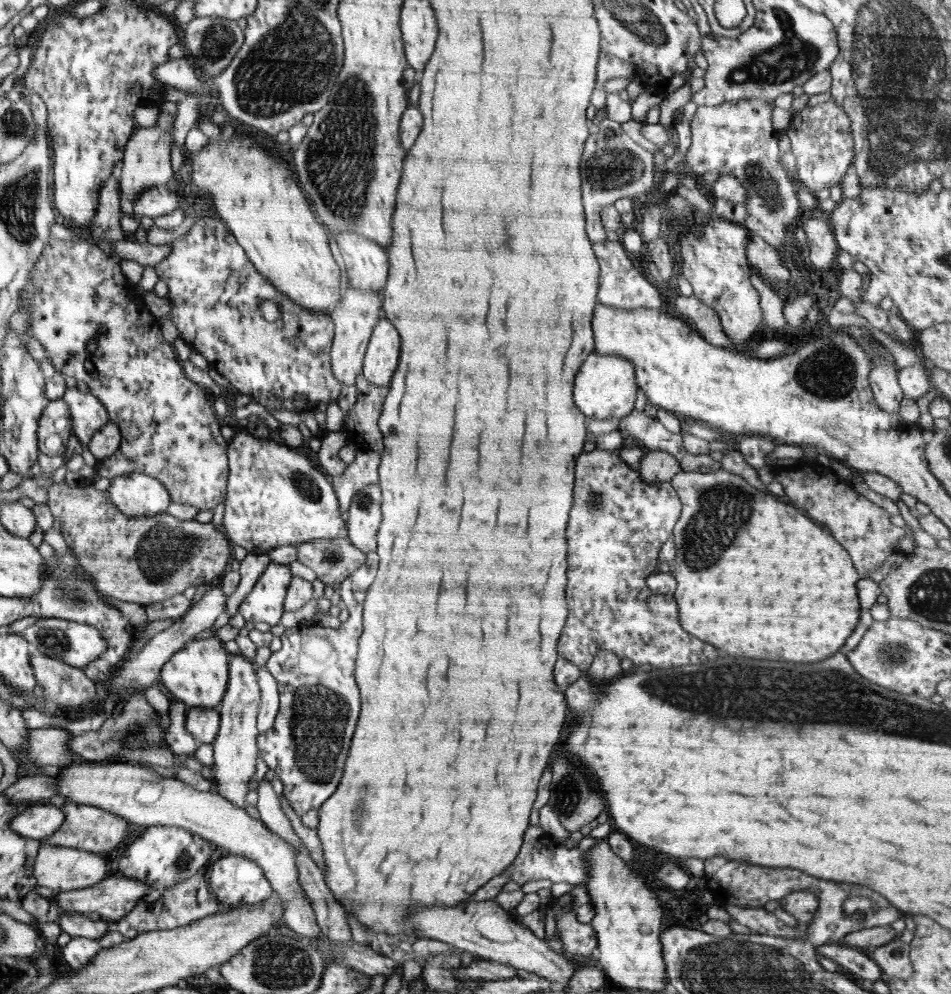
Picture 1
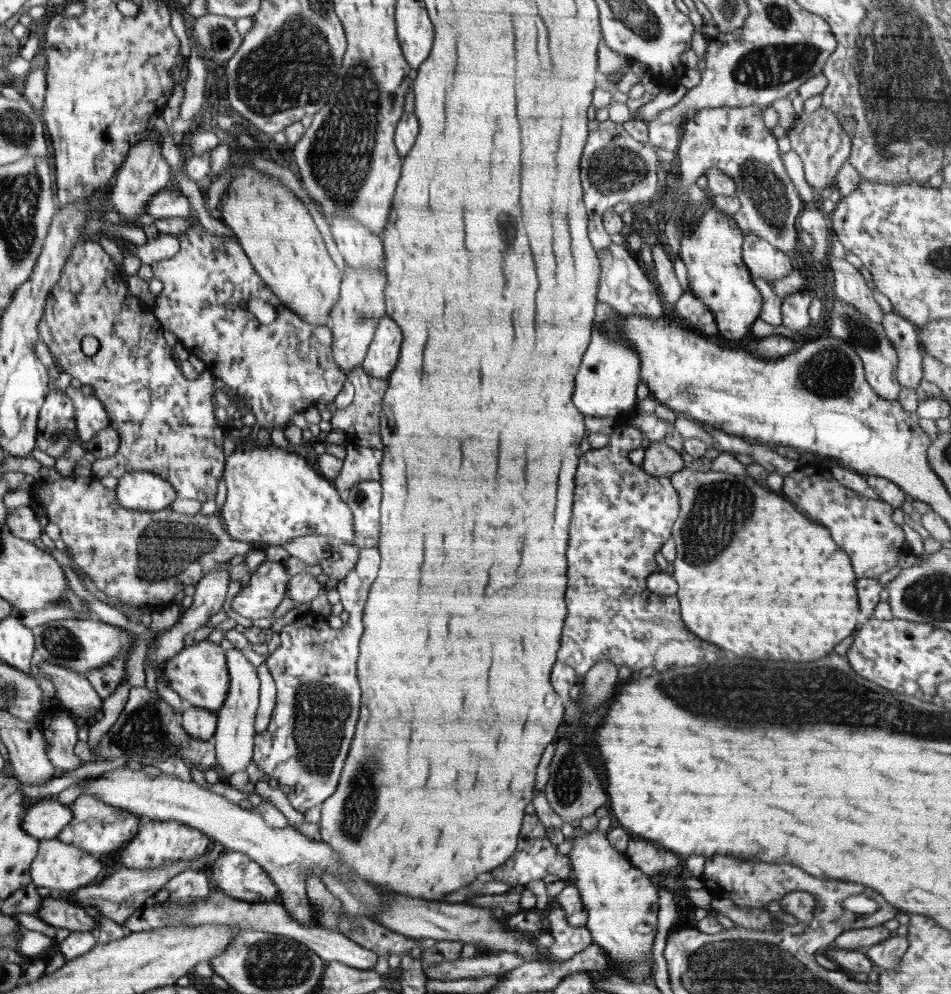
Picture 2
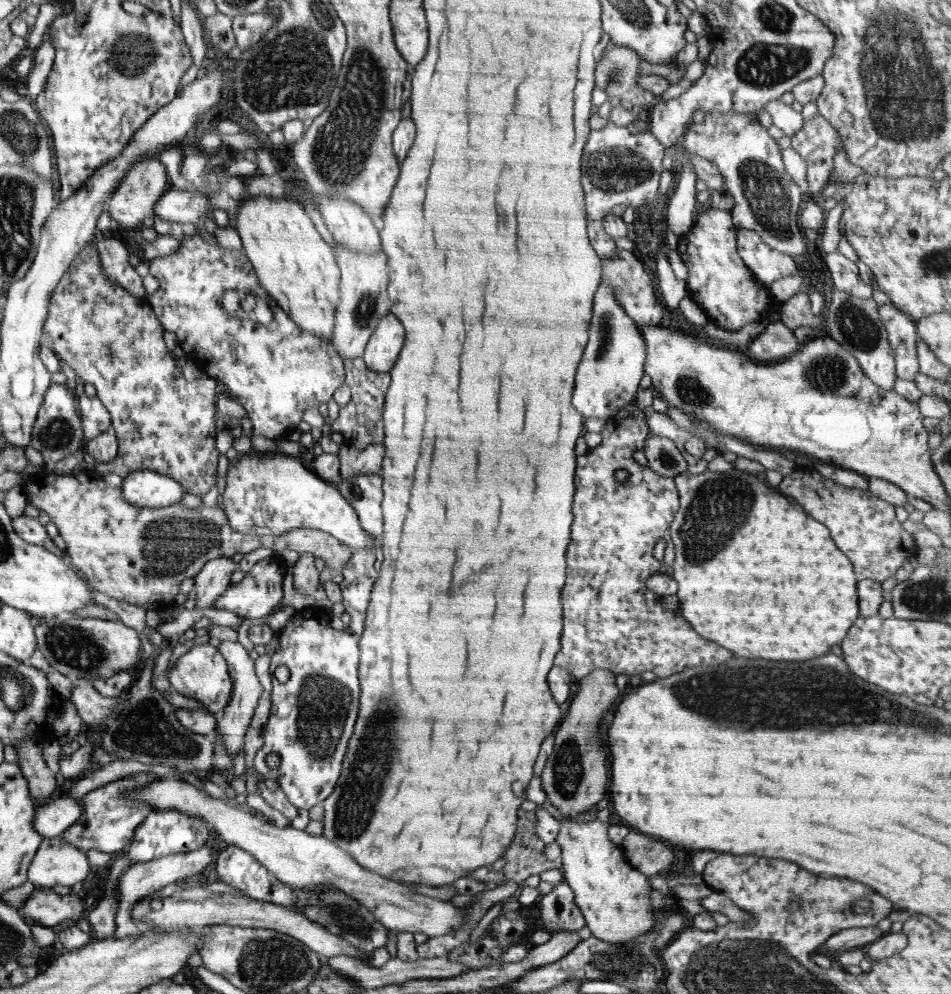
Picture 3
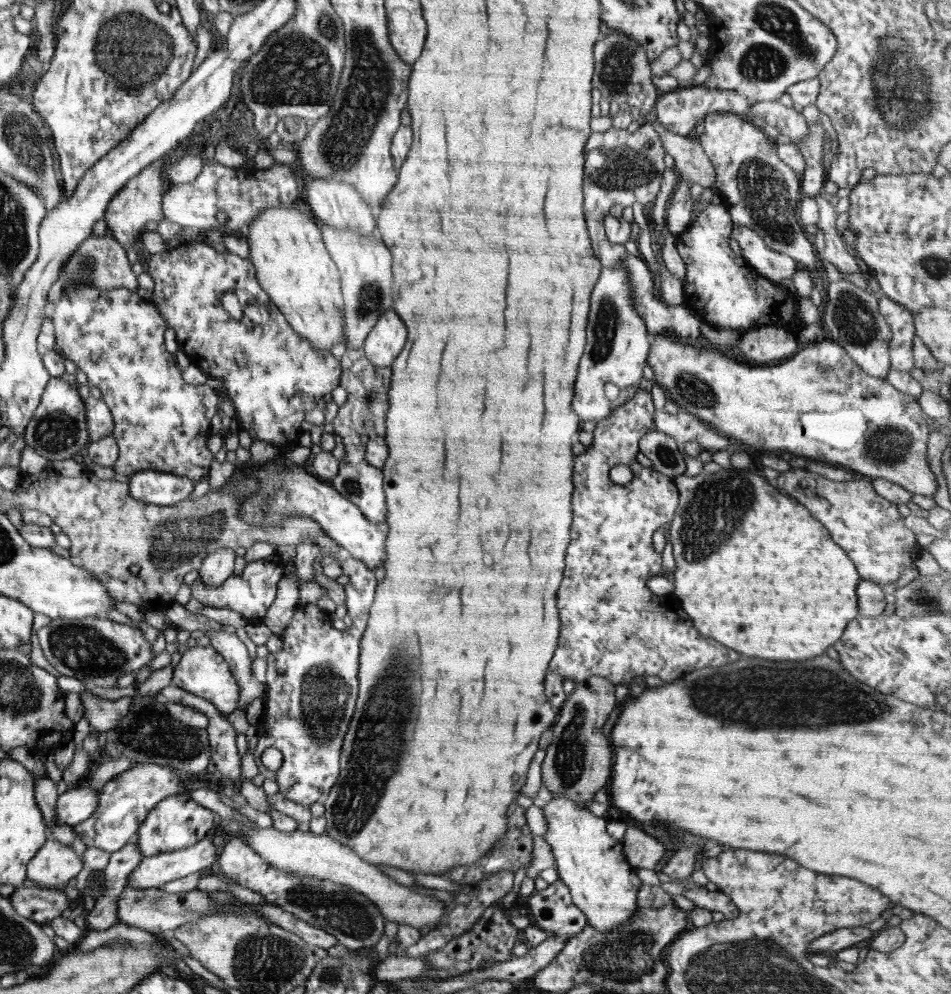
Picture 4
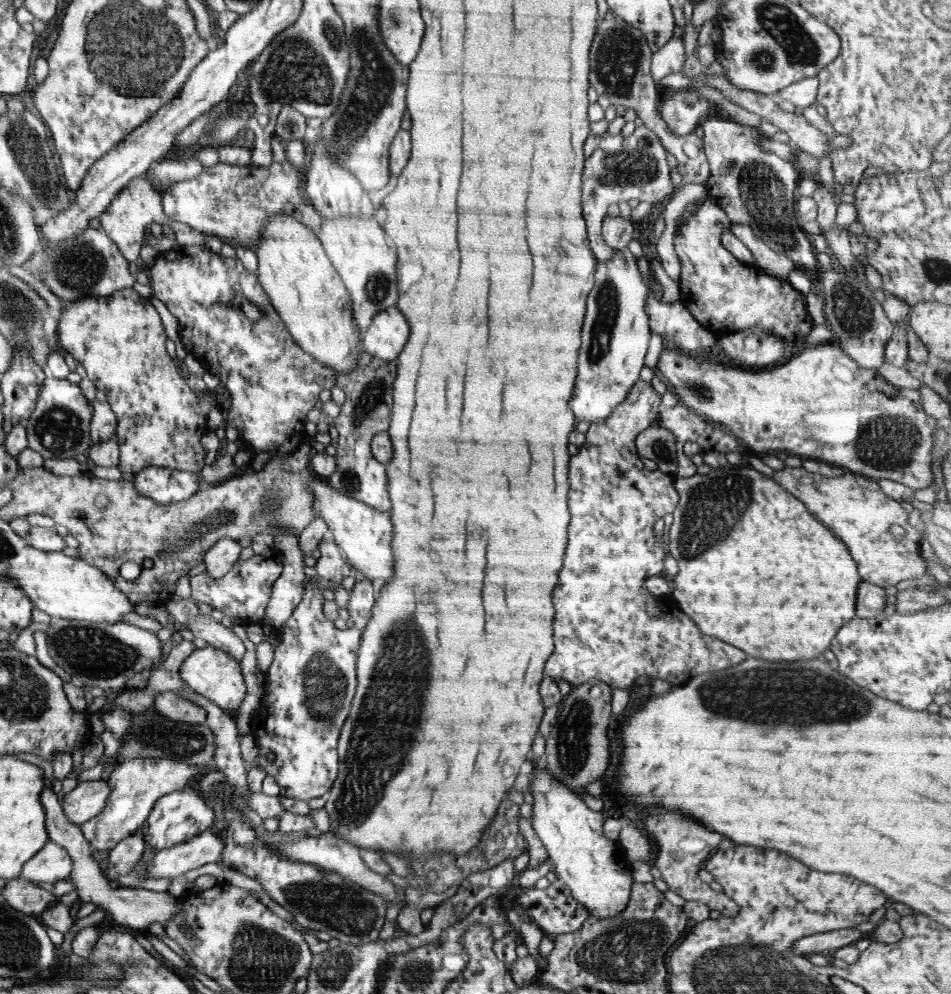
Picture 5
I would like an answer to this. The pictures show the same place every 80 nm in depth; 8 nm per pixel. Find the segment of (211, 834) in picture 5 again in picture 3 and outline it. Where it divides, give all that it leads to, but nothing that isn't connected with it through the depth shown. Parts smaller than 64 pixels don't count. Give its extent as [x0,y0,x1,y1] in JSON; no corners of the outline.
[111,846,214,938]

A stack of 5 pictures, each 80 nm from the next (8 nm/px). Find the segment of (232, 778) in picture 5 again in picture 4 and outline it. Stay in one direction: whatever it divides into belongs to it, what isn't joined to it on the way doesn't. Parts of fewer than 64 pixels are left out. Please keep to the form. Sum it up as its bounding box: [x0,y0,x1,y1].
[160,684,242,780]

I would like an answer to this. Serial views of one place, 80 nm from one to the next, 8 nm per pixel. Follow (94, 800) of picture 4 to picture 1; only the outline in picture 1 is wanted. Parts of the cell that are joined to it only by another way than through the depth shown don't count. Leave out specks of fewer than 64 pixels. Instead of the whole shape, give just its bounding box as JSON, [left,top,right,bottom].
[10,803,64,841]

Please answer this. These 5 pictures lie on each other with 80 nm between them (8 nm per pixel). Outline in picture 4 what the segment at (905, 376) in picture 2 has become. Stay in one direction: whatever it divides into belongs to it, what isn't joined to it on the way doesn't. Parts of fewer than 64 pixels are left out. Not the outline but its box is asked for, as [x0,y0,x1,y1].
[879,295,916,374]

